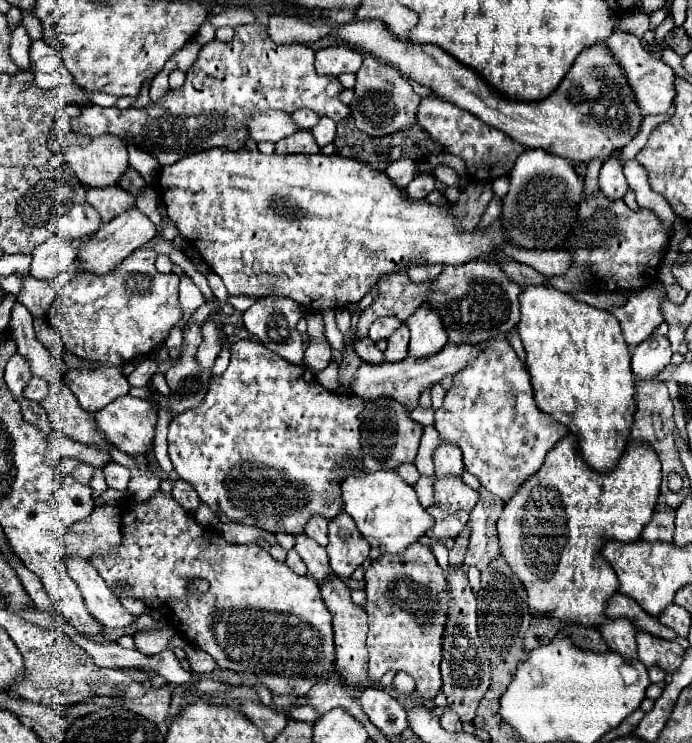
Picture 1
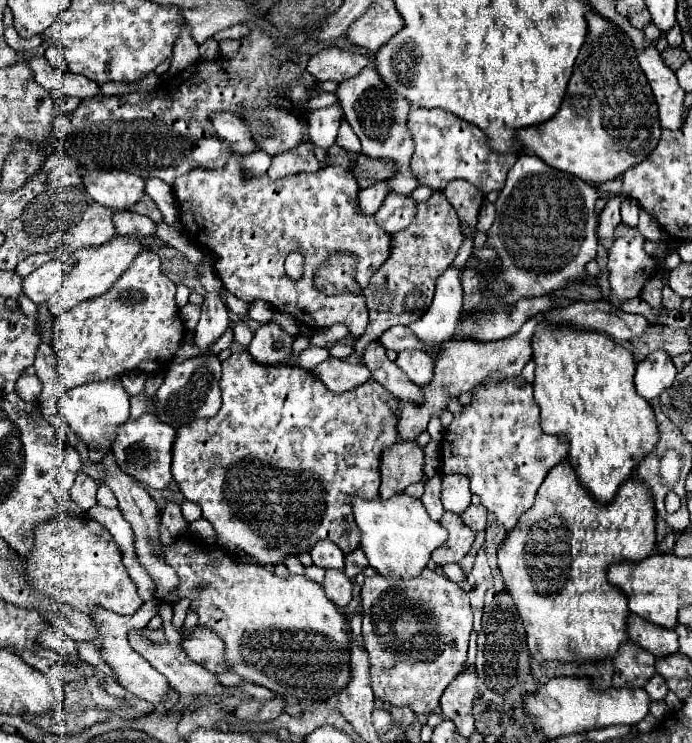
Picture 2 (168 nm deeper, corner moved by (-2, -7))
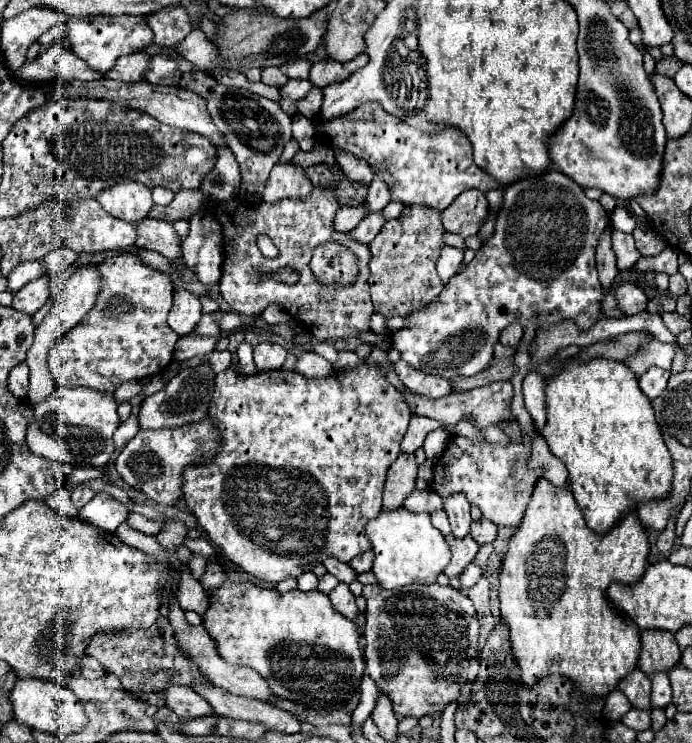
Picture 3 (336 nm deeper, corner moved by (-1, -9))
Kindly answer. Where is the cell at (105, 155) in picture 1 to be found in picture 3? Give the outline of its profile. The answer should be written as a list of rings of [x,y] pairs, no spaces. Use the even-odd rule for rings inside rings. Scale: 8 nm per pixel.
[[[136,181],[118,183],[118,185],[102,191],[96,197],[96,201],[112,217],[128,221],[128,223],[138,223],[138,221],[146,219],[150,209],[154,207],[152,191]]]

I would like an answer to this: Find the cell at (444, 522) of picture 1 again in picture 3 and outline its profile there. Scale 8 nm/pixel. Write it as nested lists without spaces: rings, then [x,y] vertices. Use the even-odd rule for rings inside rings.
[[[446,535],[446,543],[450,545],[450,551],[452,551],[452,559],[446,567],[446,575],[448,577],[460,577],[462,571],[466,569],[468,563],[472,563],[472,559],[476,557],[480,545],[468,535],[464,539],[456,539],[452,535]]]

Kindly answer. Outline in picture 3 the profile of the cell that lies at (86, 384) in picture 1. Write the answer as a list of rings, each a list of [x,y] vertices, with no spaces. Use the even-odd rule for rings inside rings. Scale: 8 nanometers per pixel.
[[[56,387],[56,391],[44,399],[44,403],[34,407],[34,415],[28,421],[26,443],[32,453],[50,461],[70,463],[74,467],[104,467],[116,451],[112,441],[118,427],[116,407],[118,403],[112,395],[102,395],[86,387]]]

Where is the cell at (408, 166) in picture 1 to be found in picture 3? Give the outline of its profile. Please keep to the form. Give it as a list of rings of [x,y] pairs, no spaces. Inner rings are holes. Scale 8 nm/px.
[[[360,205],[358,207],[340,207],[340,211],[336,215],[336,221],[332,225],[334,225],[336,231],[348,233],[364,219],[364,213],[366,213],[366,209],[360,207]]]

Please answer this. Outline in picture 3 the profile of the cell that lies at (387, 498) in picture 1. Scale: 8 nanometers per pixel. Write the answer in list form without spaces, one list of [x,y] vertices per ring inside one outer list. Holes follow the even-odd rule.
[[[404,507],[382,511],[380,517],[366,525],[366,533],[376,555],[372,573],[384,589],[396,589],[412,583],[430,585],[450,563],[450,547],[444,541],[444,535],[430,523],[428,513],[410,513]]]

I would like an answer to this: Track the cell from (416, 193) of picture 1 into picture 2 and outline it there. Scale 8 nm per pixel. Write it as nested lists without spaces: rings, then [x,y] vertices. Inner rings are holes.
[[[389,193],[381,209],[375,213],[375,219],[387,233],[395,233],[409,227],[415,215],[417,215],[417,201],[411,195]]]

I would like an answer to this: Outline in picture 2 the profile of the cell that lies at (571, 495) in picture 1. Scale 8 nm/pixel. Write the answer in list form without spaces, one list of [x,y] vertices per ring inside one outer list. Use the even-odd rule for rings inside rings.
[[[569,461],[555,465],[541,489],[535,503],[525,511],[519,523],[507,533],[497,551],[497,565],[505,579],[505,589],[511,593],[517,613],[527,631],[529,653],[537,661],[593,661],[611,657],[621,641],[627,641],[625,621],[629,615],[627,597],[607,581],[607,567],[619,561],[641,561],[655,551],[655,509],[649,489],[637,479],[621,485],[611,503],[595,501],[577,479]]]

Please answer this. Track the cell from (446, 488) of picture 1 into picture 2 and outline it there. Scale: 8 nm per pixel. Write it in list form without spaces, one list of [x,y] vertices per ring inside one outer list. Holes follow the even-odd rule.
[[[469,505],[469,509],[465,509],[461,519],[473,531],[481,531],[481,529],[485,529],[485,523],[487,523],[487,509],[483,505]]]

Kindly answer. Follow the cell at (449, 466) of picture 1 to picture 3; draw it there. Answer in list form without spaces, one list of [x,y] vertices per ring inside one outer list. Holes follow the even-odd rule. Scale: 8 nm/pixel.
[[[462,493],[446,497],[444,499],[444,511],[448,513],[448,519],[452,525],[452,535],[456,539],[464,539],[466,535],[470,535],[470,525],[472,525],[470,503]]]

